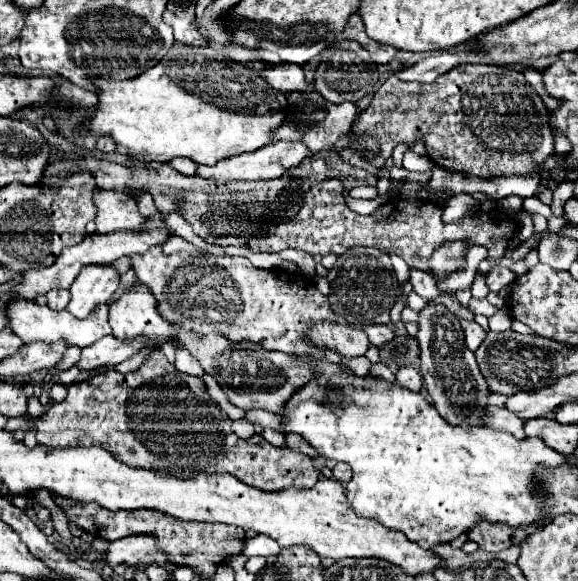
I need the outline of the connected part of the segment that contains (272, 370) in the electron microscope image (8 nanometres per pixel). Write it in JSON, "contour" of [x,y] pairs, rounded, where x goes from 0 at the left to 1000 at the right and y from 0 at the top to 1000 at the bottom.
{"contour":[[[303,561],[299,571],[310,589],[341,616],[358,644],[365,644],[379,664],[386,668],[403,668],[407,675],[400,678],[400,692],[410,695],[413,702],[455,702],[462,709],[483,713],[490,706],[490,692],[503,685],[503,678],[531,661],[542,651],[542,633],[517,616],[497,613],[490,606],[469,606],[455,602],[452,596],[441,596],[438,589],[396,589],[382,575],[358,575],[358,578],[341,578],[341,575],[320,575],[320,568],[310,568]]]}

